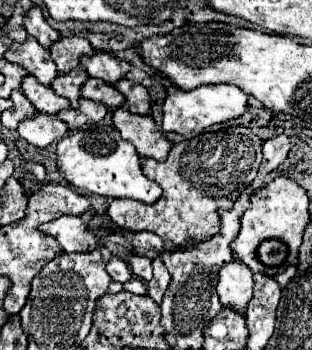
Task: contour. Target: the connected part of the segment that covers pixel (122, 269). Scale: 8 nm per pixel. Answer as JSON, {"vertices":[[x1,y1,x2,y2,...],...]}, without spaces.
{"vertices":[[112,257,112,259,110,259,106,271,110,273,112,281,118,281,118,283,126,283,126,281,132,279,132,273,130,273,130,269,128,269,128,263,122,261,122,259,118,259,118,257]]}

